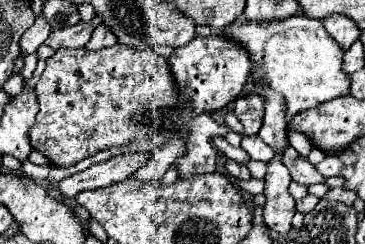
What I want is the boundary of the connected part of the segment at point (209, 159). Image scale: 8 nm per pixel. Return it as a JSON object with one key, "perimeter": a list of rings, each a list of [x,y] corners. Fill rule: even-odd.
{"perimeter":[[[115,43],[113,47],[93,51],[93,53],[89,53],[85,49],[55,51],[55,55],[45,61],[45,71],[35,87],[35,93],[37,93],[37,101],[39,101],[39,113],[35,117],[35,125],[29,133],[29,139],[31,139],[33,149],[41,151],[55,167],[71,167],[77,161],[85,159],[85,155],[95,155],[95,153],[111,149],[111,147],[125,147],[135,141],[147,139],[153,133],[169,133],[173,129],[185,129],[187,131],[187,135],[183,137],[185,153],[177,157],[173,167],[177,167],[181,179],[187,179],[187,177],[193,177],[199,173],[215,171],[217,153],[211,147],[209,139],[217,133],[229,131],[227,125],[215,123],[211,119],[211,115],[205,115],[205,113],[193,115],[193,111],[189,109],[189,97],[179,89],[165,57],[161,57],[159,53],[155,53],[151,49],[137,51],[137,49],[131,49],[121,43]],[[153,109],[159,109],[163,115],[159,125],[133,121],[135,115],[139,115],[139,113],[149,115]]]}

